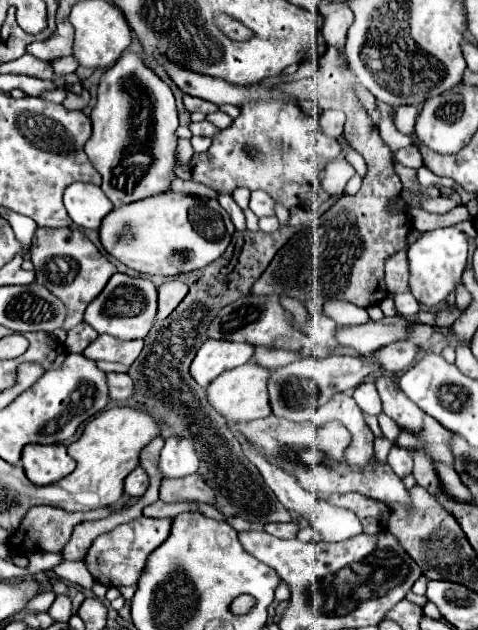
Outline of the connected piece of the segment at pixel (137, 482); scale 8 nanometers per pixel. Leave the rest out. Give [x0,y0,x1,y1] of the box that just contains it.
[125,467,149,497]

